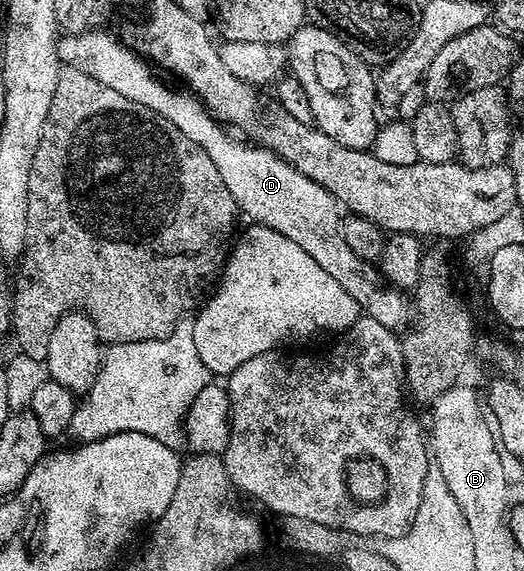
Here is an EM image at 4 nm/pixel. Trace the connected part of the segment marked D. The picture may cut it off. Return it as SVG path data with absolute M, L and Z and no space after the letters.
M100 29L63 37L58 43L59 59L67 67L83 70L88 76L100 80L100 84L108 84L108 88L120 92L120 96L128 96L128 100L144 104L144 108L156 112L161 118L167 118L175 128L184 132L184 136L188 136L188 140L200 144L200 148L212 156L212 164L216 164L239 211L245 217L247 214L251 223L272 228L280 232L280 236L288 236L292 244L300 244L300 248L304 248L304 252L308 252L308 256L312 256L312 260L316 260L316 264L320 264L320 268L324 268L324 272L328 272L328 276L332 276L332 280L336 280L340 288L344 288L344 292L348 292L348 296L358 302L365 317L380 320L384 328L395 332L401 331L406 321L411 321L412 306L407 295L401 289L387 284L371 263L360 260L356 252L348 248L348 240L344 240L342 231L343 215L338 214L339 203L329 190L316 184L316 180L304 176L304 172L271 150L235 136L209 113L201 99L185 89L173 90L165 86L150 71L152 66L146 58L131 49L125 41L117 42L112 35Z

